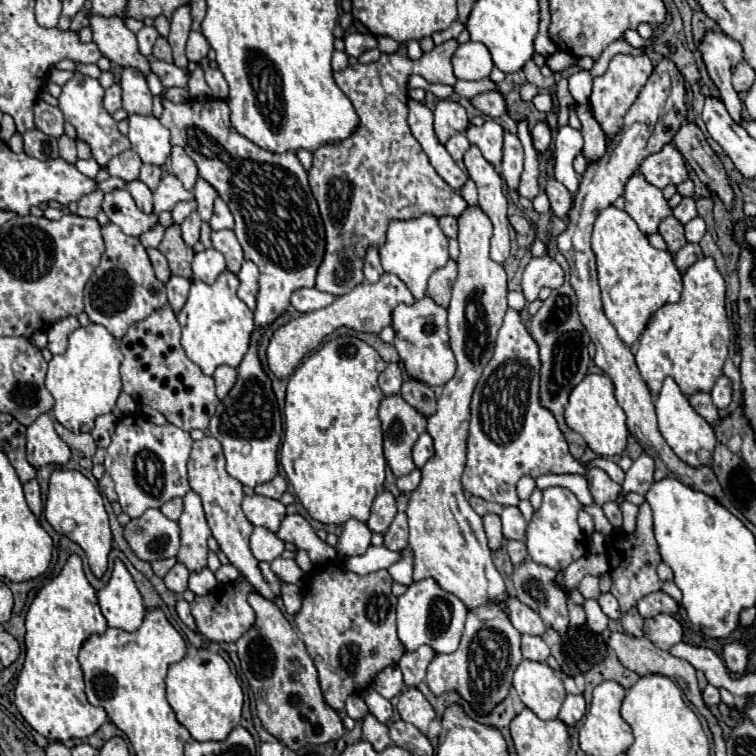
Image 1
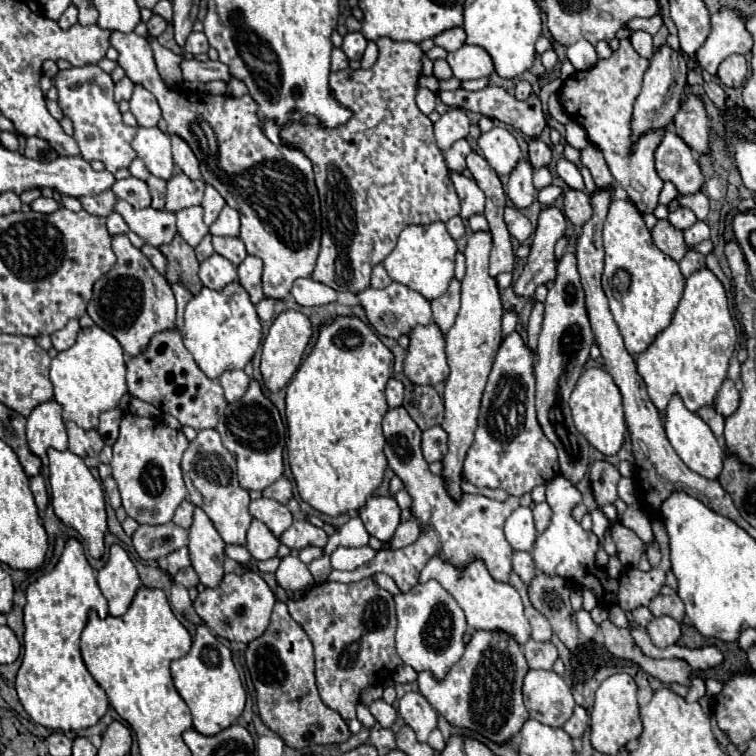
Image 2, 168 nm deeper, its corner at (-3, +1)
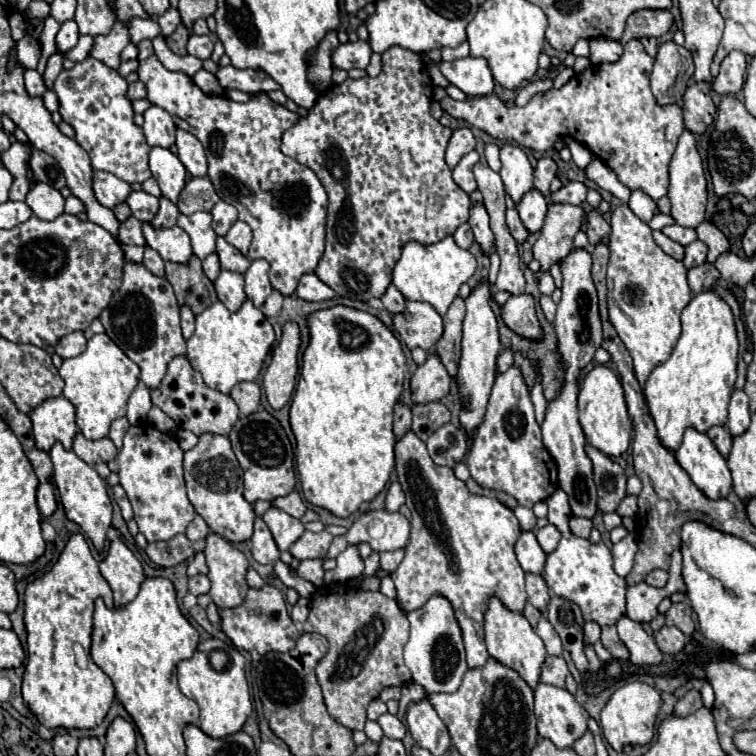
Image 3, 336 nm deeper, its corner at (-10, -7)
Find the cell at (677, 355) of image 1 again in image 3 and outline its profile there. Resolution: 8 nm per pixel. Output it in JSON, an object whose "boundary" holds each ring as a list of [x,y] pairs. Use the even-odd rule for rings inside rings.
{"boundary":[[[714,292],[696,294],[682,310],[682,336],[672,356],[652,370],[644,386],[646,406],[664,448],[676,452],[686,428],[708,432],[712,426],[726,424],[738,356],[739,342],[730,306]]]}

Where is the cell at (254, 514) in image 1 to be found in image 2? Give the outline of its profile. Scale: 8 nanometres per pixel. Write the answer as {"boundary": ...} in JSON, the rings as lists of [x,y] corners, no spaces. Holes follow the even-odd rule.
{"boundary":[[[259,498],[259,500],[253,500],[251,506],[249,506],[249,512],[253,518],[261,520],[277,538],[291,526],[293,522],[293,516],[291,512],[287,510],[285,504],[281,502],[275,502],[275,500],[269,500],[269,498]]]}

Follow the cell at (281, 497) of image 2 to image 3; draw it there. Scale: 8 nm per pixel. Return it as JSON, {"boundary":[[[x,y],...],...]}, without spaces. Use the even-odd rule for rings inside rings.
{"boundary":[[[294,490],[294,492],[290,492],[288,496],[284,496],[284,498],[276,498],[276,500],[272,500],[272,504],[276,506],[276,508],[280,508],[280,510],[284,510],[286,514],[290,514],[290,516],[294,516],[294,518],[302,518],[304,516],[304,512],[308,510],[306,508],[306,504],[302,502],[302,498],[300,498],[300,494]]]}

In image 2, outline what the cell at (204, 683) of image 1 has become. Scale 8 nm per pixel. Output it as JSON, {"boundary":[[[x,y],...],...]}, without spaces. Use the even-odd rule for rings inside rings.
{"boundary":[[[197,624],[197,634],[191,650],[183,658],[171,662],[171,676],[179,696],[185,700],[193,714],[193,728],[199,734],[215,736],[235,724],[241,716],[247,694],[235,670],[231,652],[217,640],[217,636],[205,624]]]}

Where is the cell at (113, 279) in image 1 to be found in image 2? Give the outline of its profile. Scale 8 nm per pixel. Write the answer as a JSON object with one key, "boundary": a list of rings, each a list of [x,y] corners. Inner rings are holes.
{"boundary":[[[127,234],[113,236],[113,252],[117,262],[95,282],[87,314],[99,328],[115,336],[129,356],[137,356],[157,330],[175,328],[175,296],[165,276],[157,274],[149,258],[129,242]]]}

